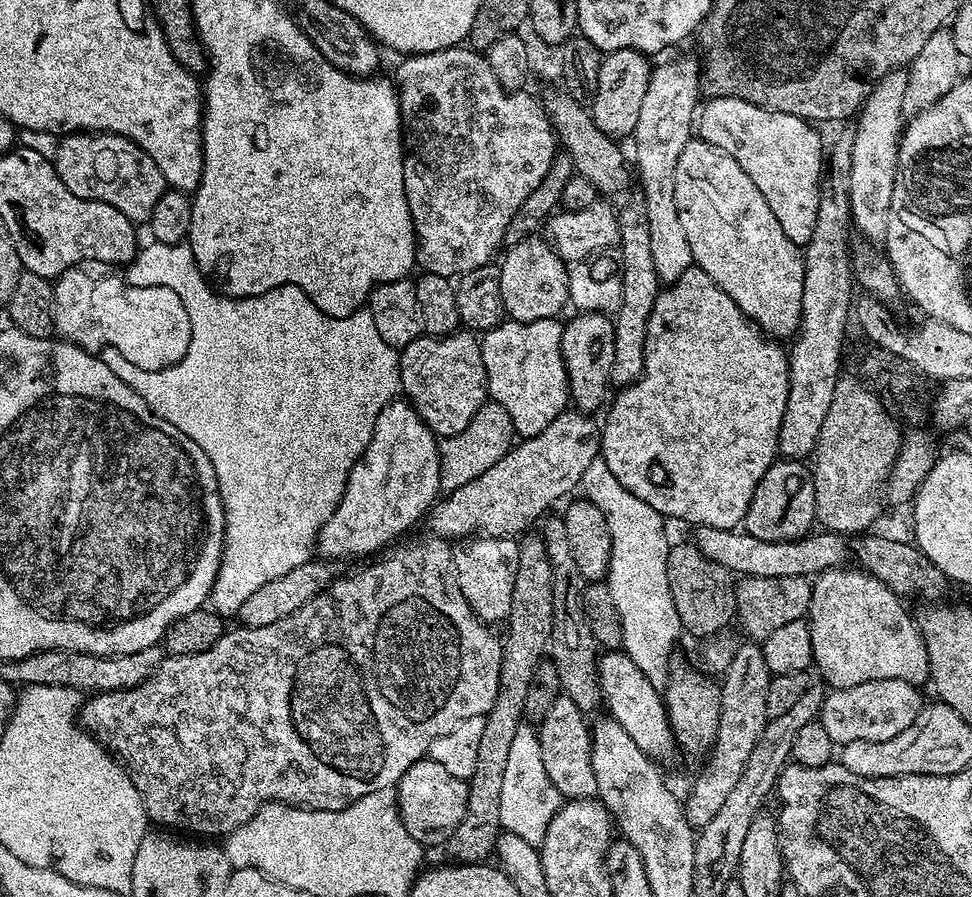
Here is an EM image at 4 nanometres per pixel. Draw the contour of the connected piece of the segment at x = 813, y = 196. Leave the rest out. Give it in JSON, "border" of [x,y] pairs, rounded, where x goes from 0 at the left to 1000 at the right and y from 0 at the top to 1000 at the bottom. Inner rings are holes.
{"border":[[[737,107],[727,114],[718,125],[719,155],[751,172],[772,194],[813,270],[831,272],[842,243],[846,193],[850,187],[850,161],[848,165],[843,149],[835,144],[838,142],[820,129],[793,125],[763,109]]]}

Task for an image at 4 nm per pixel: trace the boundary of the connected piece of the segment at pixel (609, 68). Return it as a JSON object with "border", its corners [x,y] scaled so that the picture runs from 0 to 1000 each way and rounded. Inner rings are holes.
{"border":[[[638,54],[634,58],[627,58],[618,66],[615,78],[615,105],[607,117],[609,135],[617,147],[631,154],[638,152],[649,153],[656,140],[656,127],[660,124],[660,109],[665,106],[665,96],[671,86],[672,72],[667,71],[668,64],[653,54]]]}

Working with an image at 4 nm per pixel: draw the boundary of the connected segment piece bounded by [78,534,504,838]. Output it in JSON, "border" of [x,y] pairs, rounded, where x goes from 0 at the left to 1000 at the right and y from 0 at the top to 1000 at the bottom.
{"border":[[[435,596],[430,599],[429,602],[417,601],[415,604],[412,604],[417,604],[417,606],[408,605],[406,609],[400,610],[394,619],[387,622],[392,622],[392,624],[384,623],[382,627],[379,627],[384,627],[384,629],[379,629],[376,633],[368,634],[363,642],[347,641],[346,645],[337,654],[332,656],[323,667],[319,667],[319,671],[315,671],[315,676],[307,676],[307,680],[302,680],[302,685],[294,685],[294,689],[289,689],[286,693],[278,693],[278,698],[265,698],[264,700],[243,698],[240,705],[239,701],[231,703],[230,708],[224,711],[214,725],[209,725],[208,728],[187,729],[186,731],[170,730],[167,742],[163,742],[163,747],[158,747],[158,751],[154,751],[154,756],[150,756],[150,760],[146,760],[142,765],[131,767],[124,771],[100,771],[92,775],[83,784],[80,790],[80,806],[82,810],[86,815],[95,817],[104,829],[117,836],[118,842],[122,844],[128,855],[131,856],[132,866],[138,872],[138,876],[148,895],[148,904],[151,905],[153,915],[157,920],[170,919],[173,922],[170,924],[173,925],[186,923],[189,926],[186,929],[201,930],[206,934],[234,934],[241,925],[245,925],[245,921],[249,921],[255,916],[263,904],[267,902],[269,896],[277,894],[303,896],[307,901],[322,901],[323,903],[352,903],[357,896],[364,895],[368,890],[377,890],[377,885],[385,885],[385,881],[403,878],[410,874],[414,863],[418,863],[418,858],[422,858],[422,854],[426,854],[426,849],[439,844],[440,833],[442,832],[442,827],[447,827],[447,823],[455,823],[455,818],[463,818],[463,814],[467,814],[467,809],[471,805],[479,805],[479,800],[488,800],[489,798],[498,799],[501,796],[504,787],[508,787],[508,778],[512,778],[514,744],[516,742],[516,729],[519,728],[515,710],[513,708],[510,710],[502,701],[505,699],[499,692],[493,691],[488,685],[484,671],[479,671],[479,667],[475,667],[475,658],[471,658],[469,637],[465,633],[466,608],[456,598]]]}

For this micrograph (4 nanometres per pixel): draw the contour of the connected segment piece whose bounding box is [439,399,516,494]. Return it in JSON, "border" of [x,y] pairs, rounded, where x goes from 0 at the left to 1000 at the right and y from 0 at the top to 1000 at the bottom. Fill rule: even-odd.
{"border":[[[503,445],[488,462],[484,475],[479,479],[471,479],[471,484],[456,487],[453,496],[453,546],[460,551],[479,542],[479,537],[488,537],[492,528],[504,524],[512,511],[516,511],[529,494],[531,480],[525,470],[525,462],[521,462],[520,455],[512,453],[512,448]]]}

